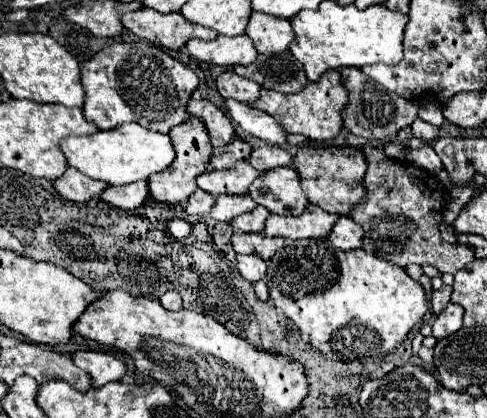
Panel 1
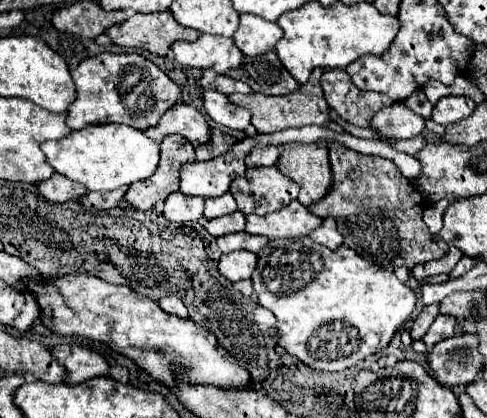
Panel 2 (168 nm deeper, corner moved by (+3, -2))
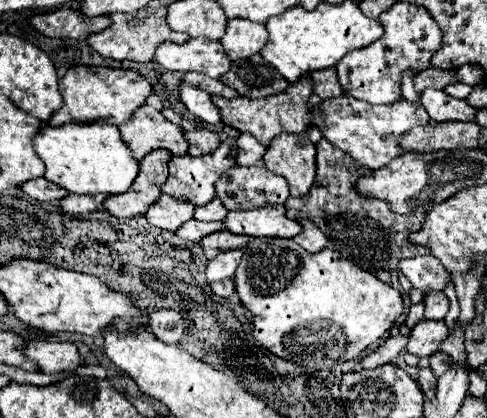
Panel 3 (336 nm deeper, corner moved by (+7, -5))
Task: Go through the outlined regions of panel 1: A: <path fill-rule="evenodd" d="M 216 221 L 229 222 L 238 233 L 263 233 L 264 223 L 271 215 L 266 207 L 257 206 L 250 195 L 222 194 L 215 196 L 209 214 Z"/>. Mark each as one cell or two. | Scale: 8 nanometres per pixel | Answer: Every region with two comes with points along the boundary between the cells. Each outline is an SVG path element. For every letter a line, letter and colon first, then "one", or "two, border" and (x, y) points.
A: two, border (256, 206), (246, 212), (237, 214), (229, 222)

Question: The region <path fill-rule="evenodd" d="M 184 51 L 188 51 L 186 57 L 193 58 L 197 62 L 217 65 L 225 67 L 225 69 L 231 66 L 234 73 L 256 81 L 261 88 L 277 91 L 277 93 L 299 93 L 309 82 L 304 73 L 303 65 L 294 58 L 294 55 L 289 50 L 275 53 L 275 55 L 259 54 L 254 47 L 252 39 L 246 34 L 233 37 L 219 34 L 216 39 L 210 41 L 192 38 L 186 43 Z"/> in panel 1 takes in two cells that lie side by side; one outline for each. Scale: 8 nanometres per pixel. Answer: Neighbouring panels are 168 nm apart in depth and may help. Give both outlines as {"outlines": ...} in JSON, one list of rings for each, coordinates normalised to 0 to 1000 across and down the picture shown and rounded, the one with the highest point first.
{"outlines":[[[[450,81],[439,96],[419,98],[394,91],[382,103],[382,136],[452,160],[511,156],[530,136],[517,93],[505,81],[464,86]]],[[[593,120],[565,132],[530,129],[511,156],[474,158],[480,175],[532,199],[536,211],[569,222],[606,225],[634,196],[622,156]]]]}

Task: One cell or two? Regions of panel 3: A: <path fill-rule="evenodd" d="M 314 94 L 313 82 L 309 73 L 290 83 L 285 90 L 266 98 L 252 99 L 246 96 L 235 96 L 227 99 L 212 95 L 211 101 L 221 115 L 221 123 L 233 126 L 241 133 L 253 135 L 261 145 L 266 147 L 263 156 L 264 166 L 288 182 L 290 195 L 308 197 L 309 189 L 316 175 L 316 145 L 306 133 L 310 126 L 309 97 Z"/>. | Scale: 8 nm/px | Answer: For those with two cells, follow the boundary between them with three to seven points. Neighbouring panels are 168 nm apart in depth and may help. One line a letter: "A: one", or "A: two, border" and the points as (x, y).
A: two, border (305, 132), (280, 133), (266, 147)

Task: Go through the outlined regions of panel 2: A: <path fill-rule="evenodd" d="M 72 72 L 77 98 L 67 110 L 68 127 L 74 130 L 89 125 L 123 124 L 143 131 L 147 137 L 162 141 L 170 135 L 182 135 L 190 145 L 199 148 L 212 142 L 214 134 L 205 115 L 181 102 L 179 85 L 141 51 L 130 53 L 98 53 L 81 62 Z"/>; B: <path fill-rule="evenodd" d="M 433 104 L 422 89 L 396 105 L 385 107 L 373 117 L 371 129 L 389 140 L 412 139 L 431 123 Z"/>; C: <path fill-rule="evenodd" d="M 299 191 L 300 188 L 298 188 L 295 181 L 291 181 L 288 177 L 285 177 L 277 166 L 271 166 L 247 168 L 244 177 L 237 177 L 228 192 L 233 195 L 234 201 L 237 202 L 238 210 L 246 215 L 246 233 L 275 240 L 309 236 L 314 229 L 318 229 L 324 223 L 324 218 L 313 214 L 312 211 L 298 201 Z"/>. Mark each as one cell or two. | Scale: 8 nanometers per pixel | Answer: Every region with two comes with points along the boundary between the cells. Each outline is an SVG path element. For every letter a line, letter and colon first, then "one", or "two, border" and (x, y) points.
A: two, border (180, 102), (176, 102), (169, 108), (154, 126), (143, 131)
B: two, border (401, 102), (419, 115), (427, 124)
C: two, border (297, 200), (292, 200), (284, 207), (266, 214), (249, 213), (246, 216)

